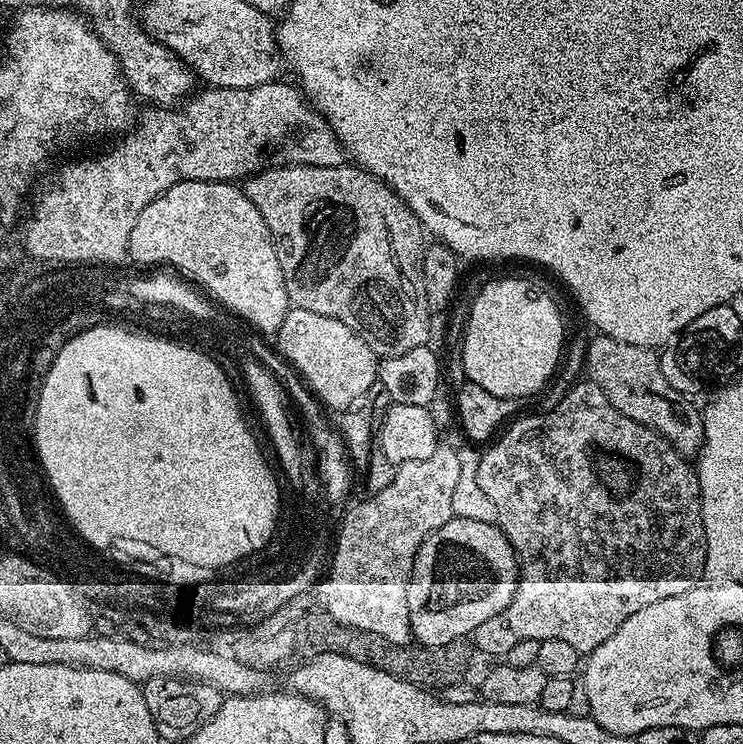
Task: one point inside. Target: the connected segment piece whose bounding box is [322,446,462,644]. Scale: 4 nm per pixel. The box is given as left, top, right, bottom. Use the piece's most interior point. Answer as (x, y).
(367, 588)

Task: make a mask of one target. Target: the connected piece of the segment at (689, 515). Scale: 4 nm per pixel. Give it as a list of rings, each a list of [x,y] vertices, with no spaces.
[[[587,378],[569,387],[568,393],[552,413],[533,415],[524,417],[521,415],[513,419],[481,451],[485,452],[476,460],[478,486],[482,486],[486,498],[494,502],[496,523],[500,525],[510,546],[516,552],[520,575],[510,606],[506,606],[502,614],[494,614],[494,618],[486,618],[486,622],[479,624],[472,632],[470,640],[479,655],[481,652],[484,656],[507,658],[510,649],[518,646],[518,642],[550,638],[558,638],[558,642],[567,642],[581,654],[590,653],[598,646],[602,646],[602,642],[606,642],[606,638],[610,638],[610,634],[614,634],[614,630],[618,630],[618,626],[622,626],[622,622],[626,622],[630,614],[638,614],[638,610],[654,602],[662,602],[662,598],[674,598],[674,594],[686,594],[686,590],[697,587],[701,583],[704,574],[706,534],[700,509],[700,477],[697,469],[693,465],[691,468],[687,464],[689,461],[673,450],[672,445],[655,428],[640,424],[634,418],[630,418],[627,411],[610,406],[602,389]]]

